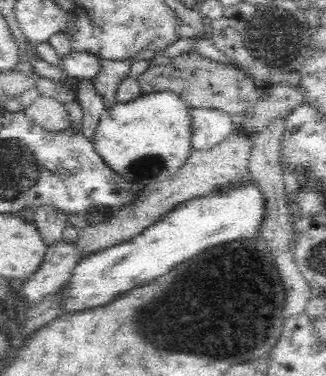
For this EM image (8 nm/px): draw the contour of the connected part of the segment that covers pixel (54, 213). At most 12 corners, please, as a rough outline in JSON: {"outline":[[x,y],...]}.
{"outline":[[50,206],[28,216],[46,247],[62,241],[69,225],[62,212]]}

